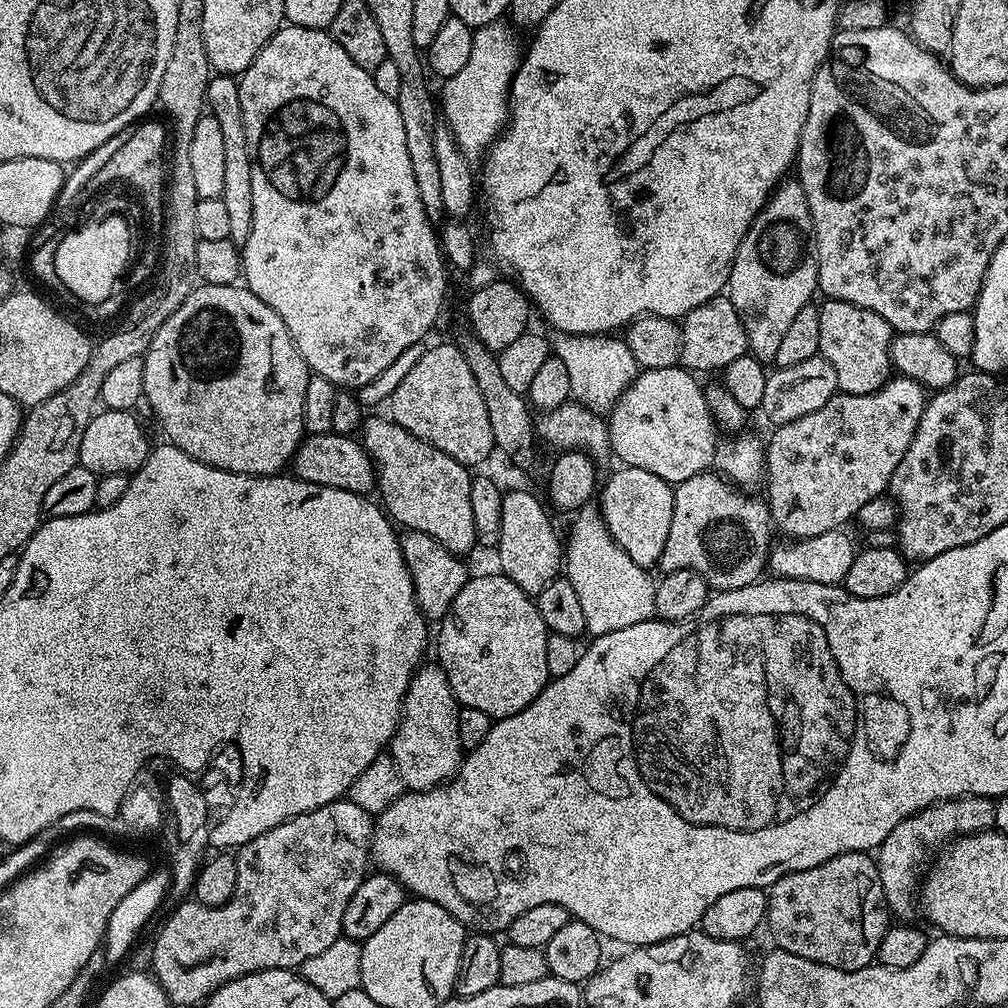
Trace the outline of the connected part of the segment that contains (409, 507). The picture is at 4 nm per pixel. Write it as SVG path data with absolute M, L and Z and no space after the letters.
M372 414L365 419L362 425L362 443L372 457L372 465L376 467L376 488L380 492L378 500L384 511L401 529L430 534L430 538L446 546L446 550L455 556L467 557L467 552L477 547L474 514L470 506L473 473L465 465L450 458L450 454L442 454L442 450L430 446L430 442L414 438L410 430L398 426L391 419L383 420L376 415L380 414Z

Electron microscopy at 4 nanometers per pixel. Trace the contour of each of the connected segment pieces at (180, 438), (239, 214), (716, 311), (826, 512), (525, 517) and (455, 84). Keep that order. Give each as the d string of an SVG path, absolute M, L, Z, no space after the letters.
M201 283L162 322L142 357L144 400L156 411L167 443L211 468L234 474L275 476L292 463L304 439L302 406L310 369L294 346L282 318L247 286Z
M216 74L208 82L207 111L218 118L224 140L224 184L220 200L225 204L230 221L230 239L233 244L242 246L250 238L254 226L254 174L250 162L250 150L246 142L246 126L242 122L242 98L240 86L235 76Z
M727 295L715 296L710 302L690 310L683 317L680 330L680 364L683 367L697 373L719 373L728 368L734 358L742 358L747 352L746 326L742 326L742 318L738 318L738 310L734 310Z
M897 375L895 378L889 379L887 384L883 384L877 392L871 392L870 394L846 394L845 392L840 392L832 396L830 402L826 402L826 406L812 411L811 414L805 414L802 418L794 418L794 422L786 422L773 427L771 429L772 437L767 437L766 440L764 463L766 465L766 485L768 484L766 503L769 512L772 513L772 523L775 531L777 533L785 532L788 535L785 537L791 538L793 541L805 540L806 538L814 538L818 534L834 532L843 529L845 527L844 523L851 516L852 519L859 517L862 506L866 506L866 502L885 495L889 491L894 470L898 470L898 462L902 462L906 450L910 450L910 442L918 430L918 422L924 413L925 403L926 389L924 385L905 376Z
M516 488L513 492L510 490L504 492L504 497L502 498L502 534L500 535L500 541L496 544L494 549L495 555L500 555L500 568L499 571L503 573L503 575L508 576L510 578L510 582L514 582L514 586L518 586L523 592L527 592L529 596L535 598L538 593L542 590L546 590L546 586L550 586L550 582L552 580L557 579L561 575L562 572L562 561L565 559L566 552L562 547L562 536L556 533L556 528L552 525L552 520L548 517L548 512L544 509L544 504L539 500L538 497L535 496L532 492L527 492L524 488Z
M497 22L475 29L474 47L470 50L470 59L466 61L466 66L462 66L458 74L442 84L444 97L441 100L439 97L438 104L442 109L443 123L452 133L456 145L469 158L483 157L497 136L503 132L508 119L508 98L514 74L520 69L522 44L520 48L515 34L511 32L513 29L505 24Z

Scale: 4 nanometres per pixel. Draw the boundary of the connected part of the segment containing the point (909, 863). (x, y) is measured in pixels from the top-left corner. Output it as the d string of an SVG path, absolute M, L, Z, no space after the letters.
M959 796L953 800L939 800L936 804L918 810L910 818L898 822L898 826L894 826L894 830L890 830L890 834L886 834L886 838L880 843L878 855L875 857L884 891L884 903L887 904L889 913L900 922L911 921L915 912L917 915L917 889L922 883L922 869L930 860L928 848L939 849L962 836L987 832L995 829L995 826L996 800L990 796Z

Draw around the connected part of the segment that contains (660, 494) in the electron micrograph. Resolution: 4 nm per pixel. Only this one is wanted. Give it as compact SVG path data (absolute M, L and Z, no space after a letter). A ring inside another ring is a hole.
M627 466L617 469L605 484L603 481L598 496L598 507L607 535L610 540L612 536L611 543L617 549L620 547L638 567L655 569L666 547L666 537L670 535L670 518L674 518L673 485L658 478L658 474L650 474L650 470Z

